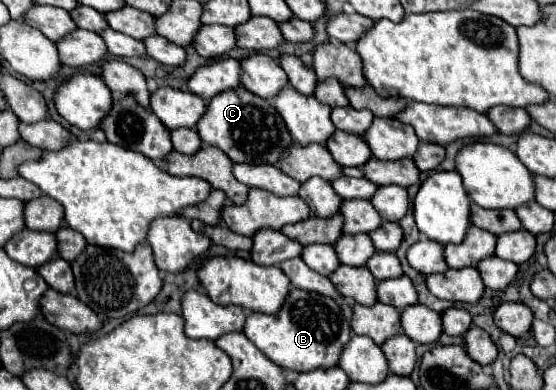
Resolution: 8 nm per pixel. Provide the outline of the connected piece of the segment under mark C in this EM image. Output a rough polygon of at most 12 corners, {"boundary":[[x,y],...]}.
{"boundary":[[247,89],[213,97],[197,123],[233,163],[279,165],[295,143]]}

